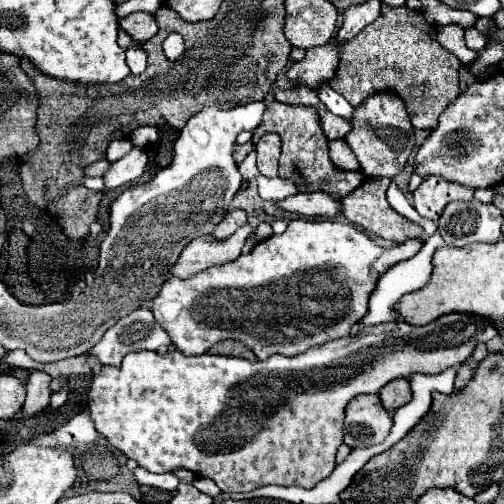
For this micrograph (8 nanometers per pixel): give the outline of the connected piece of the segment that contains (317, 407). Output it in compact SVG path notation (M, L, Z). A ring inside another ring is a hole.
M452 312L452 314L444 314L440 318L436 318L430 324L424 326L410 326L402 320L394 320L394 322L386 322L386 324L378 324L378 326L366 326L360 328L360 332L356 336L348 336L342 340L330 340L324 342L322 346L314 346L310 350L306 350L304 354L298 356L272 356L268 360L244 360L244 358L232 358L232 356L214 356L214 354L202 354L202 356L184 356L178 354L178 350L170 350L166 354L158 354L158 352L150 352L150 350L140 350L140 352L130 352L122 364L116 366L102 366L102 370L92 378L90 384L90 392L88 392L88 412L90 418L94 422L94 428L100 436L104 436L112 446L116 446L118 450L122 450L128 458L134 458L142 468L150 470L150 472L174 472L176 468L186 468L190 472L194 472L196 476L202 478L210 478L218 484L218 488L222 492L250 492L258 486L266 486L266 484L278 484L278 486L300 486L300 488L312 488L316 486L320 480L324 480L332 470L334 470L334 456L338 446L344 440L344 408L346 404L358 396L358 394L378 394L378 390L388 384L390 380L396 378L408 378L416 372L422 374L440 374L442 370L450 368L450 366L458 366L462 364L466 358L470 358L470 354L474 352L476 344L480 342L488 342L494 336L498 336L498 328L494 326L494 322L486 316L478 316L478 314L460 314L460 312ZM378 350L386 350L386 356L376 358Z

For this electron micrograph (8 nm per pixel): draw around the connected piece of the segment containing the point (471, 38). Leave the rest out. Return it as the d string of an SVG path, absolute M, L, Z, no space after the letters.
M468 28L468 30L466 30L464 40L466 40L466 46L472 48L472 50L482 50L482 48L484 48L484 34L480 34L480 32L474 30L474 28Z

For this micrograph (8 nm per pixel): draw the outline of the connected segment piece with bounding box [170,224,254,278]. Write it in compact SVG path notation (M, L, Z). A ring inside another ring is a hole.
M244 224L226 240L214 240L212 236L202 236L192 240L180 254L178 262L170 270L178 278L190 278L210 266L226 264L230 260L236 260L242 252L242 246L246 238L254 232L250 224Z

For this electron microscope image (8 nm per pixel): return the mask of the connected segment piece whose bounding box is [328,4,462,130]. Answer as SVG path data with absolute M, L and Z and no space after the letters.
M384 4L380 18L376 18L360 34L356 34L352 40L346 40L340 46L340 64L336 68L336 76L328 82L330 88L336 90L338 94L342 94L352 106L360 106L370 94L394 92L404 102L410 122L416 130L436 130L440 114L460 94L458 72L460 72L462 64L452 52L444 50L438 44L434 28L436 28L434 24L426 22L422 10L410 10L408 6Z

